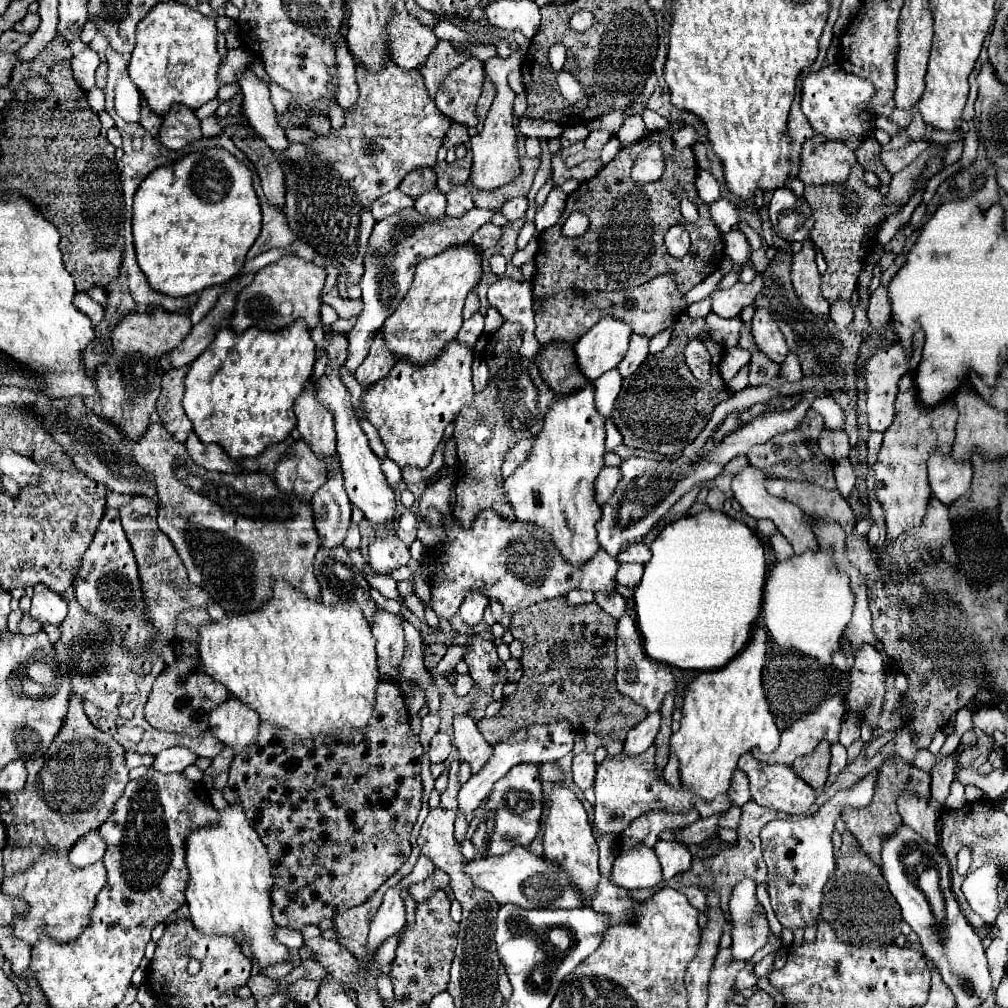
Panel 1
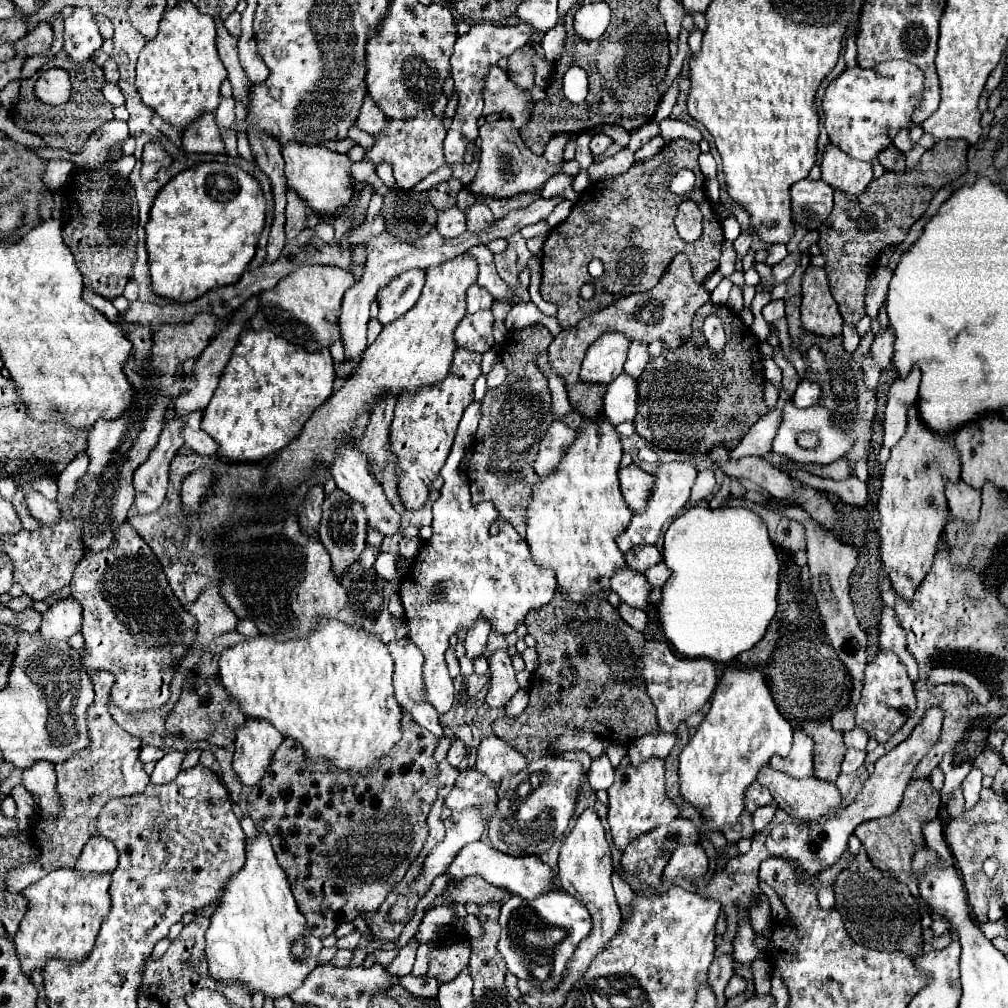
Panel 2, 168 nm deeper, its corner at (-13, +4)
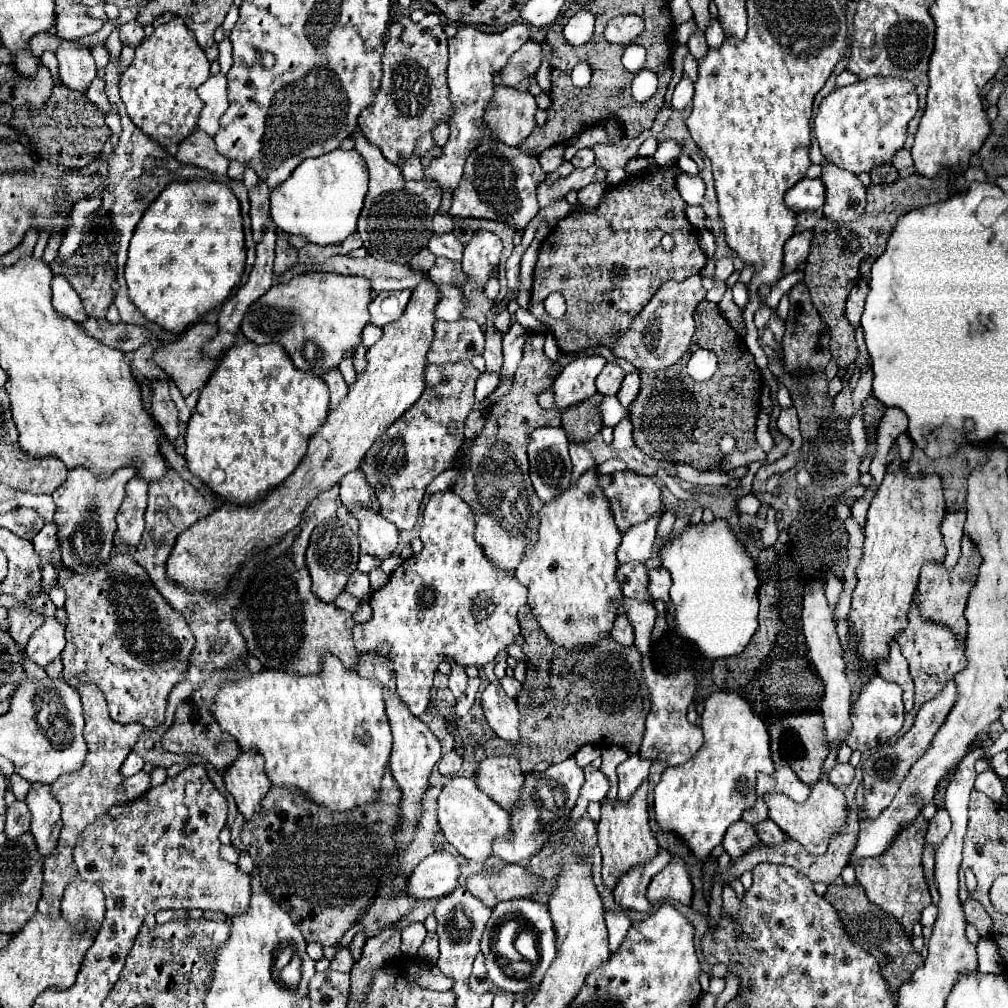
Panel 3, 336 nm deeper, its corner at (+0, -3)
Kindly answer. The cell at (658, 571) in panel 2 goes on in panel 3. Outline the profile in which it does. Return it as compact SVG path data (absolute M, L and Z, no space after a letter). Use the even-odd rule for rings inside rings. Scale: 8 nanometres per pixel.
M655 567L649 571L649 583L647 583L647 591L651 595L651 599L661 599L663 603L667 603L667 595L669 595L669 587L671 587L671 577L669 571L663 567Z

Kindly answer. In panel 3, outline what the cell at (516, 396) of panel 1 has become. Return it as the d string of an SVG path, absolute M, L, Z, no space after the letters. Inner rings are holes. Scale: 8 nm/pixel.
M531 333L527 337L513 387L487 409L485 427L473 439L469 463L461 467L459 479L453 487L453 493L459 495L475 513L475 541L495 565L509 571L517 569L521 555L537 539L537 509L543 505L529 479L529 437L539 427L561 425L561 411L541 409L537 405L537 393L547 389L555 375L553 369L549 369L551 361L543 353L543 341L543 333Z

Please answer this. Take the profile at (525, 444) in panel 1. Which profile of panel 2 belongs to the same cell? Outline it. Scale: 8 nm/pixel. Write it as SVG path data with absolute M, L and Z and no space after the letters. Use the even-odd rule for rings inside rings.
M556 420L548 426L548 432L546 432L544 440L540 442L540 450L538 450L538 460L536 460L538 476L552 474L558 468L558 462L560 462L564 450L572 444L574 436L578 436L578 430L566 426L560 420Z

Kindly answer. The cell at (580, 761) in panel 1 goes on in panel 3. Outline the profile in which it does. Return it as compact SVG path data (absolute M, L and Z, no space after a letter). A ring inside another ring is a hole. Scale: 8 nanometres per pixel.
M587 765L583 771L585 771L585 785L581 787L581 793L579 793L575 809L571 811L569 823L577 821L581 815L585 815L585 809L591 801L603 801L609 791L609 781L599 769L593 769L591 765Z

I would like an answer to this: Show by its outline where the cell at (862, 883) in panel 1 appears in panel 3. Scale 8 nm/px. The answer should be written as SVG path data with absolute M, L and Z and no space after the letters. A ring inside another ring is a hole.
M861 883L829 885L823 897L825 897L825 901L829 901L835 907L835 911L843 923L843 929L847 931L851 941L861 945L867 953L871 953L879 961L881 975L889 981L891 991L897 991L905 983L905 979L909 979L913 975L913 971L923 963L923 957L913 949L911 937L905 933L901 923L893 915L889 915L889 913L881 911L877 905L873 905L867 899Z

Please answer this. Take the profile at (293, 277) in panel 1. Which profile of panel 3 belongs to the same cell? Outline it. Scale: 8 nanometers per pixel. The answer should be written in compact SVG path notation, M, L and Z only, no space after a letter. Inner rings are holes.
M303 273L285 285L273 285L259 301L255 301L249 313L245 313L241 331L253 343L283 345L297 369L321 377L337 367L347 351L361 343L361 331L369 323L369 301L371 285L361 277Z

